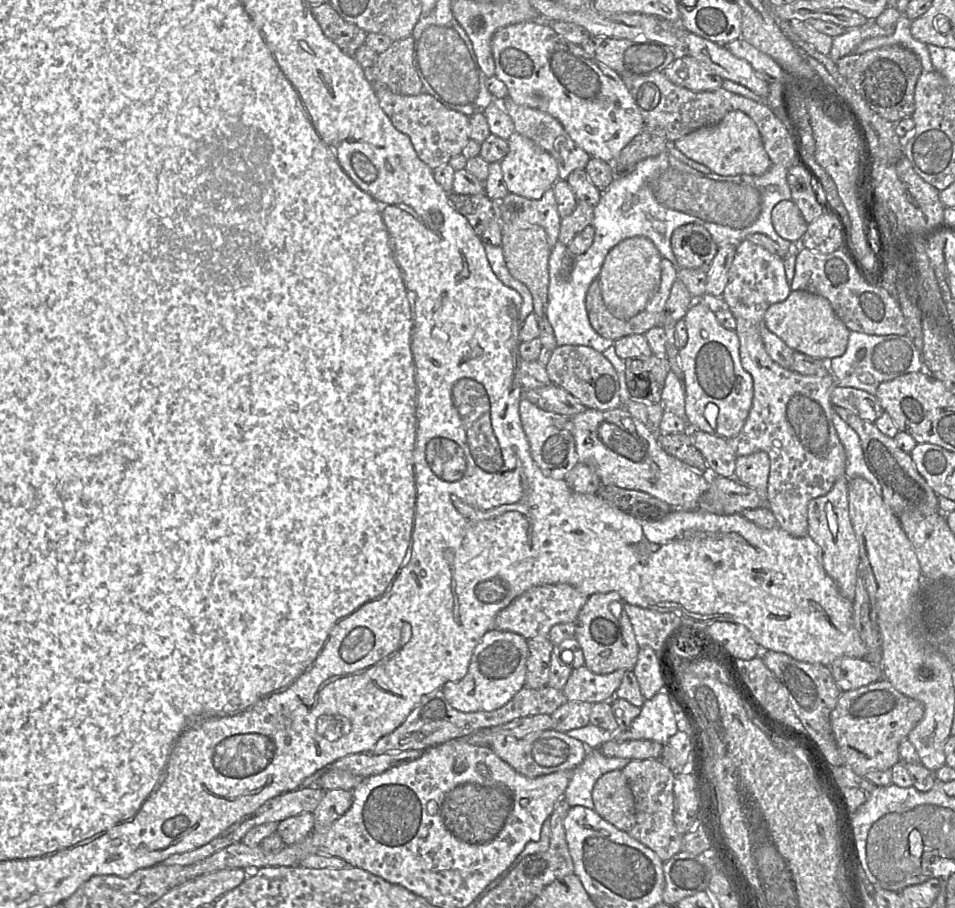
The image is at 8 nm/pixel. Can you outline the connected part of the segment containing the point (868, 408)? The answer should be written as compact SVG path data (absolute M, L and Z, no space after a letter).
M836 385L831 393L831 402L869 422L875 422L884 413L875 395L853 387Z

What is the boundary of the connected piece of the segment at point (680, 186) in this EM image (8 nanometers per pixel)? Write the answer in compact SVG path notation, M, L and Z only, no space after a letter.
M664 151L642 160L627 174L617 174L594 206L592 225L595 235L590 248L579 256L573 256L567 246L558 241L551 251L547 314L557 345L588 346L601 353L613 346L613 340L600 336L591 326L585 299L591 283L598 279L607 254L626 238L634 236L649 238L662 257L669 260L677 269L679 266L671 248L671 236L676 228L690 223L705 227L718 247L726 244L738 245L754 233L765 234L781 247L790 247L793 243L775 231L771 220L771 212L775 205L783 200L791 200L791 191L787 183L788 170L789 168L783 165L772 164L762 175L721 176L713 172L699 172L677 160L668 151Z

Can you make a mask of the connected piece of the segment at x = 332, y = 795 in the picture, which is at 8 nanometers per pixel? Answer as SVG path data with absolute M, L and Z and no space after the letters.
M339 788L327 790L318 806L312 812L314 817L313 831L325 831L336 819L347 812L352 802L352 790Z

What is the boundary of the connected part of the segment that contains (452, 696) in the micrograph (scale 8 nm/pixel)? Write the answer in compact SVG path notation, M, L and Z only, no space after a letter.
M490 629L476 646L467 674L459 681L446 682L441 690L450 705L461 712L485 712L505 705L525 686L527 640L510 631Z

